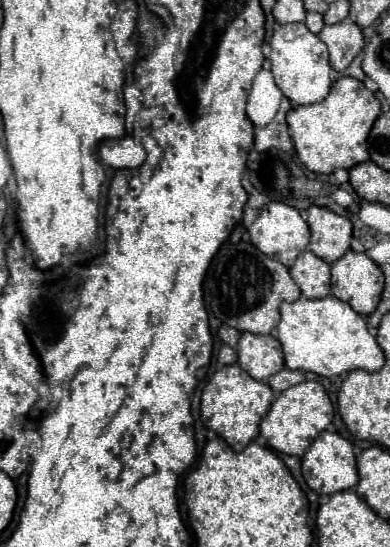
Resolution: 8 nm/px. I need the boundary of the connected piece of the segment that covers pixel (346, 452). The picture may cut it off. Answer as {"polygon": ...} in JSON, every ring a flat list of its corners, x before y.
{"polygon":[[321,432,317,440,311,444,311,448,301,458,301,470,307,486,318,494,331,495,339,490,355,488,359,476,357,476,357,463,354,448,351,442,339,436,337,432]]}

